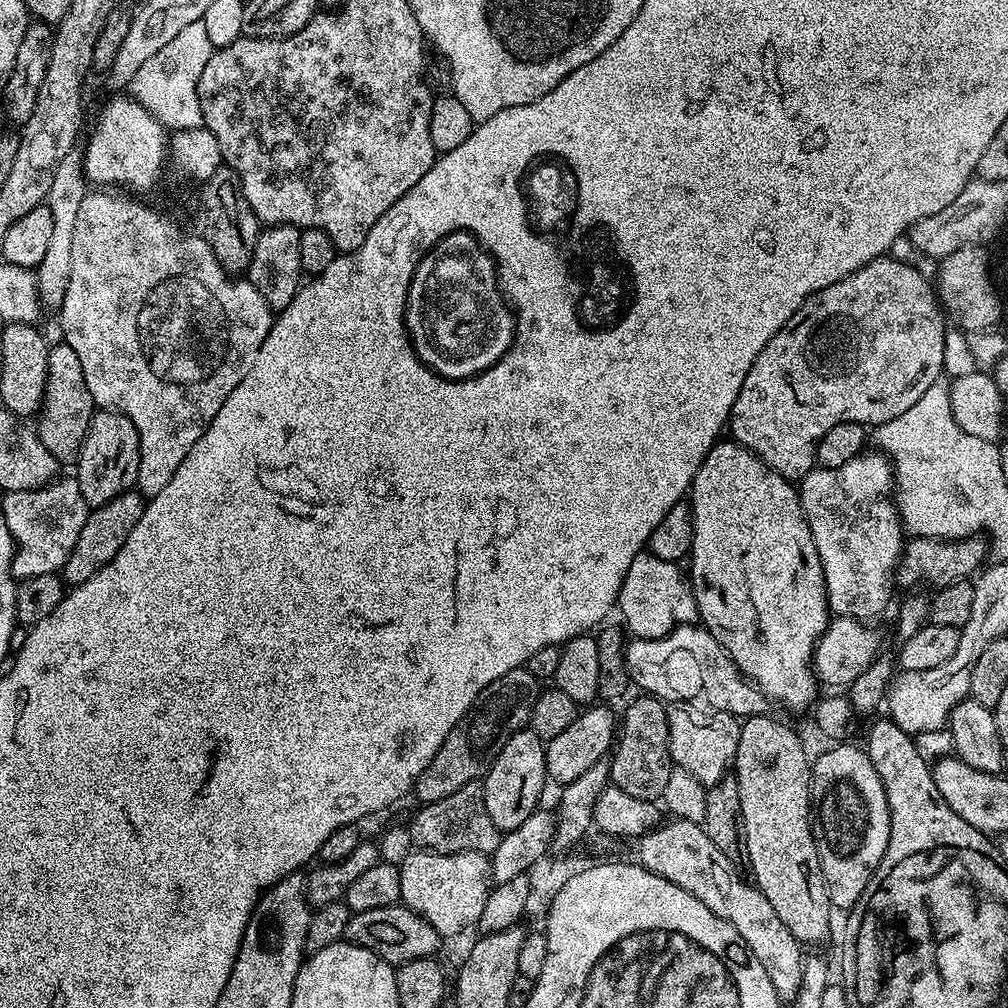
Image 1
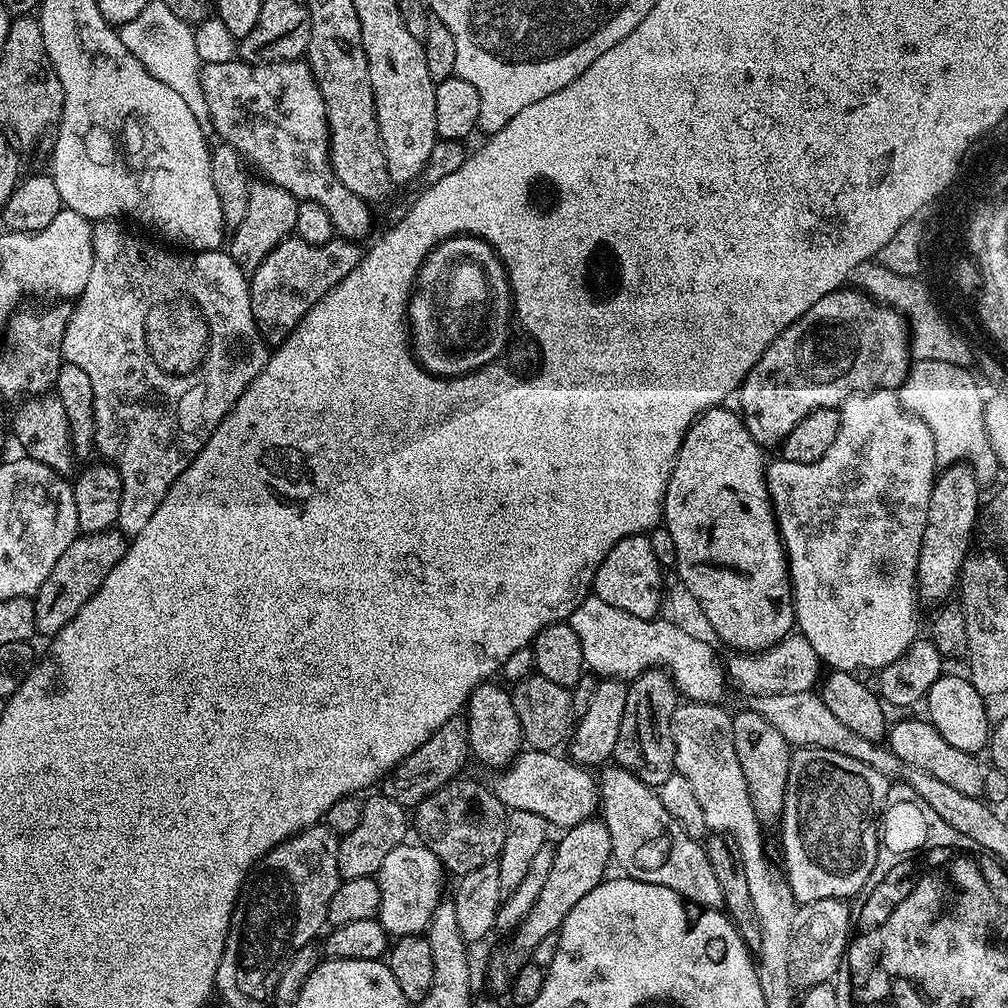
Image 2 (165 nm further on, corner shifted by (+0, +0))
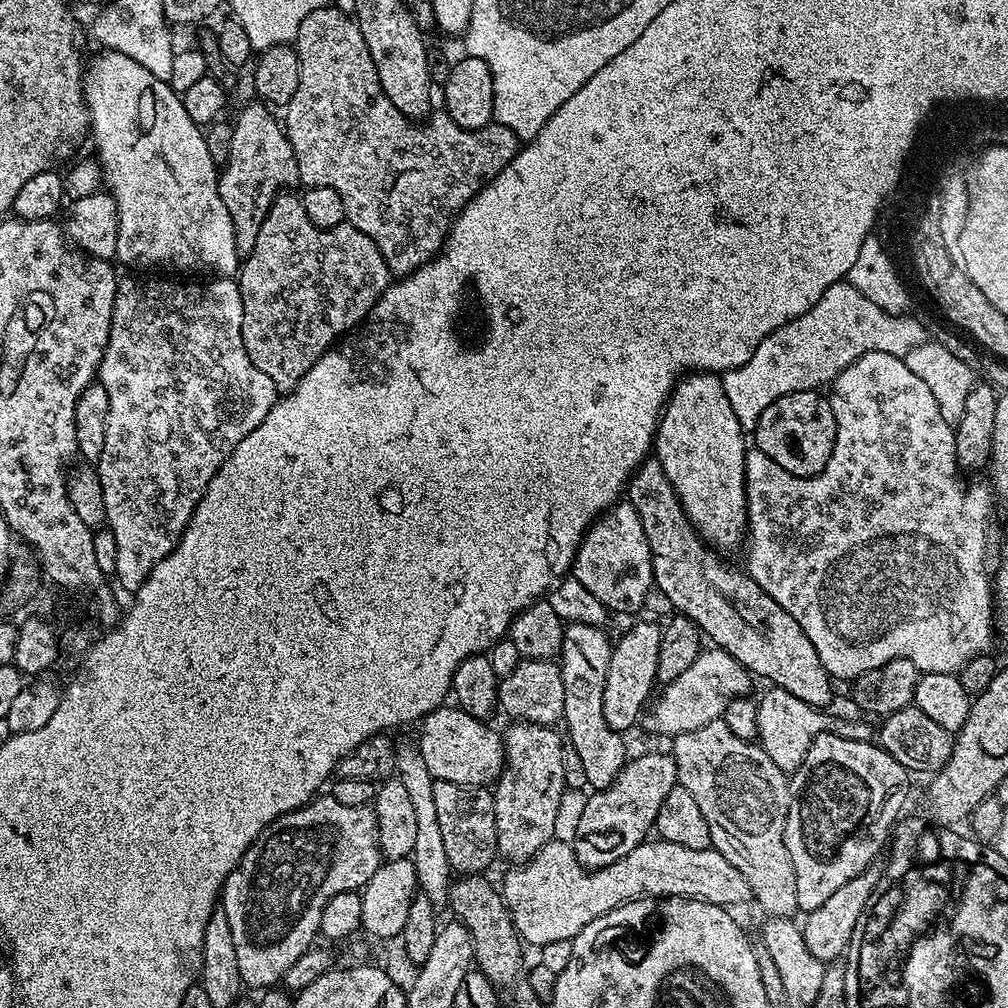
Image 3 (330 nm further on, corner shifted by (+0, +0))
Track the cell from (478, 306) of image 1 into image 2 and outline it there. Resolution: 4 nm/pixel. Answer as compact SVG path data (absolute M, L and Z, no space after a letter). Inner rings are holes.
M449 236L447 240L440 241L436 248L427 258L416 274L416 282L412 289L412 299L408 301L407 323L410 325L410 344L414 349L414 355L429 372L451 378L462 376L465 372L473 371L482 366L483 360L488 360L492 352L502 350L502 341L505 340L504 331L508 328L508 318L510 315L510 285L508 277L504 271L504 266L500 262L500 257L489 246L487 240L479 240L477 236Z

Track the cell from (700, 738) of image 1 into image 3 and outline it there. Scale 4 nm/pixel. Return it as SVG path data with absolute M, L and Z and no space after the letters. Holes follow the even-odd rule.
M722 718L714 722L706 722L706 726L698 726L698 730L686 730L682 734L671 737L670 744L672 744L670 755L672 755L676 763L676 779L679 787L684 788L686 794L690 794L690 798L694 798L694 802L698 802L698 810L702 810L702 818L706 818L706 826L710 826L712 847L715 848L718 854L722 854L722 858L726 858L726 862L730 862L730 866L734 866L734 870L738 870L738 874L742 874L742 878L746 878L746 882L752 891L752 900L755 903L760 903L760 908L765 912L763 914L765 917L795 917L798 912L796 907L798 902L798 882L794 878L794 862L790 862L790 850L786 850L786 842L784 841L786 818L790 810L789 777L774 764L769 754L763 751L759 743L738 738L738 734L734 734L734 730L730 730L730 726L726 726L726 722Z

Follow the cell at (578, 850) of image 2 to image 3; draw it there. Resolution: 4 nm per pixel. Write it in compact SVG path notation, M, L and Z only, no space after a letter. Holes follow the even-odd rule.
M667 751L634 756L625 763L608 788L591 793L592 797L585 802L576 820L576 837L571 837L570 843L578 862L589 870L626 858L630 850L649 839L658 810L662 810L662 802L666 802L666 794L678 786L676 763Z

